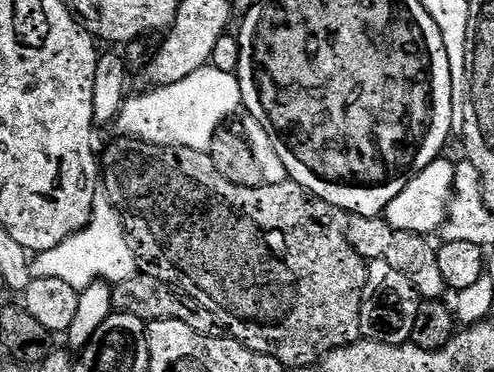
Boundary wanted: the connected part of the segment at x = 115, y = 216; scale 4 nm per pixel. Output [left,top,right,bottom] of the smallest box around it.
[32,199,139,292]

